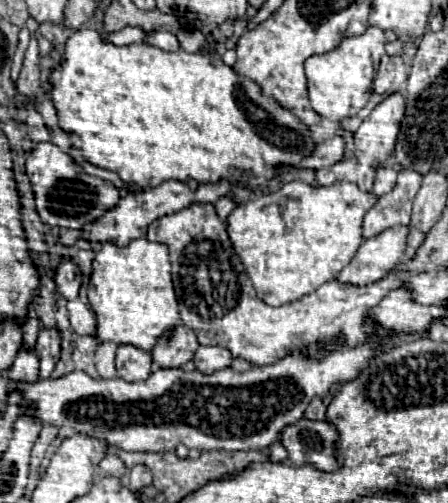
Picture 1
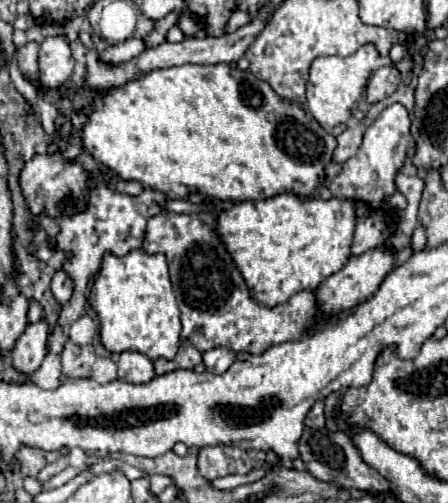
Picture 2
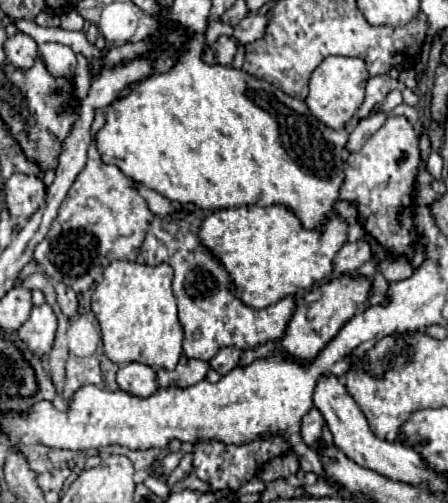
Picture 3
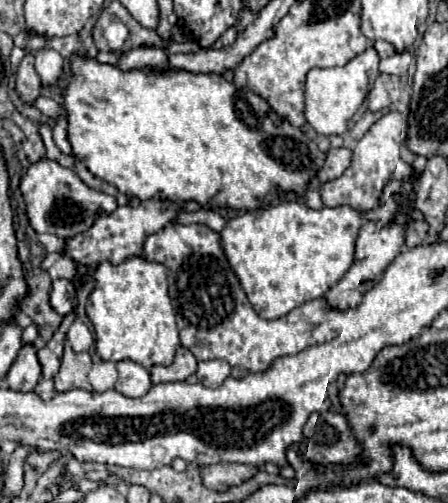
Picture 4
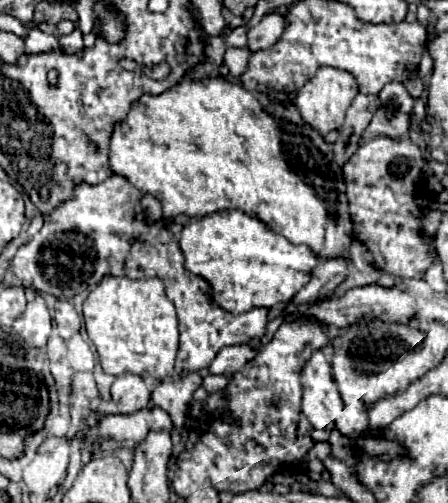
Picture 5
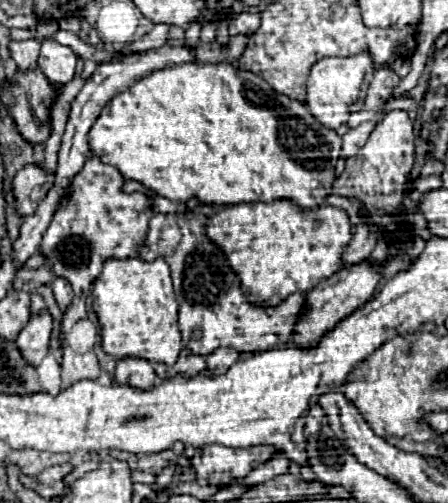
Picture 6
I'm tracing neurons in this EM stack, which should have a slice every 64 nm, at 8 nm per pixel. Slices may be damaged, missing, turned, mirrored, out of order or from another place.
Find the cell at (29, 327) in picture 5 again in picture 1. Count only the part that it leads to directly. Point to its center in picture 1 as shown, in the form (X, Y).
(27, 367)

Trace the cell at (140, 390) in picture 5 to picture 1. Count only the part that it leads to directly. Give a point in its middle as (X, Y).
(134, 365)

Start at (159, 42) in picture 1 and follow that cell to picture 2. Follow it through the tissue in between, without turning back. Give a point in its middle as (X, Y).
(128, 51)

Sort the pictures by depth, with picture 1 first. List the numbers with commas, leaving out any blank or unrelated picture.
1, 4, 2, 6, 3, 5

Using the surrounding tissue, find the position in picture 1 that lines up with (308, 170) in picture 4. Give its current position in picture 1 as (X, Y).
(311, 157)

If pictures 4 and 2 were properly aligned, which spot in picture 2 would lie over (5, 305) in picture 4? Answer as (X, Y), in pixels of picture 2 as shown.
(8, 292)

